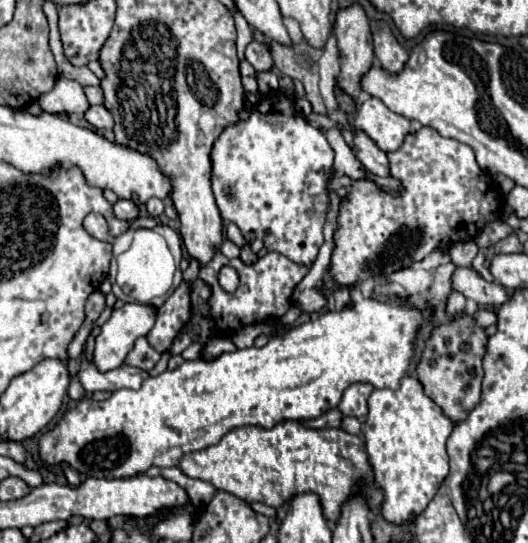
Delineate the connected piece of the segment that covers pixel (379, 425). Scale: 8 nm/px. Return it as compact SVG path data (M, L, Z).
M406 375L398 389L372 391L362 435L376 483L384 495L380 511L386 521L414 521L414 517L432 501L436 489L448 475L446 439L452 433L452 427L454 423L424 393L424 387L416 377Z

